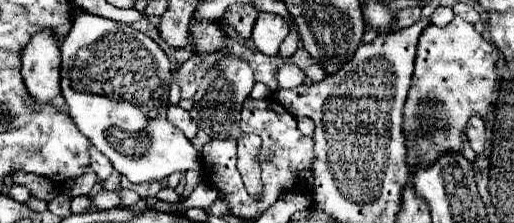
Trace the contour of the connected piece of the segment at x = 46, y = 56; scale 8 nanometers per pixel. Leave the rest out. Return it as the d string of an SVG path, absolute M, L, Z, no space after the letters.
M41 31L31 39L27 51L21 55L23 81L31 99L51 103L59 93L59 43L51 39L49 31Z

